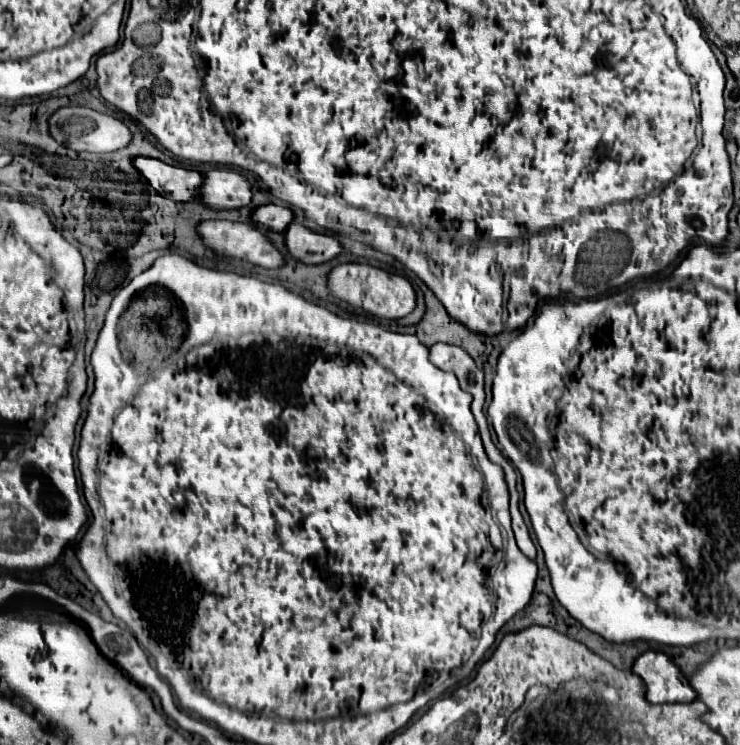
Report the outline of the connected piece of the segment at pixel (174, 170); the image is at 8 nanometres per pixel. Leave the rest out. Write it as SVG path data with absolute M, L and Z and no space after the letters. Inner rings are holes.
M133 157L131 163L149 181L149 185L153 185L153 189L163 197L169 197L173 201L197 199L197 187L199 183L203 183L201 173L183 167L173 167L151 157Z

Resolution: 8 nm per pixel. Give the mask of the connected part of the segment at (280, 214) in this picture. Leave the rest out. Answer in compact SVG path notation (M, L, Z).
M259 205L257 209L253 209L251 213L251 221L269 227L271 231L279 231L283 233L287 229L287 223L291 223L293 213L281 205Z

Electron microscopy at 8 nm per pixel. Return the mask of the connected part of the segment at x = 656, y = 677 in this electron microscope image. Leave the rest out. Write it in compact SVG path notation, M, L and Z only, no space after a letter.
M659 651L641 653L631 671L643 679L645 697L653 705L685 703L695 699L695 691L691 691L687 677L667 655Z

